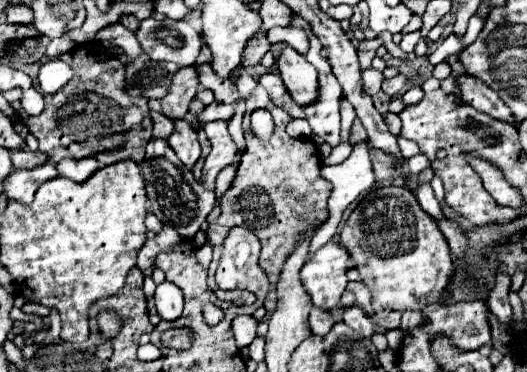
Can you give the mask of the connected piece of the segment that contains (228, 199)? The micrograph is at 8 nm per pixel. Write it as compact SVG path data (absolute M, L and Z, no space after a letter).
M258 85L252 97L248 99L248 109L244 115L250 115L252 109L270 109L274 117L274 133L268 143L260 143L258 139L252 137L248 129L244 129L246 135L246 151L242 155L242 161L238 165L238 173L230 185L230 189L220 197L220 207L222 213L212 223L206 231L208 241L213 245L212 261L208 268L207 283L216 293L219 299L238 303L240 305L251 305L256 301L256 296L247 290L220 289L215 281L214 274L218 267L218 257L220 257L220 245L224 237L228 235L232 225L240 225L246 229L252 229L256 237L262 241L262 251L259 265L266 271L270 279L270 293L264 301L264 307L268 311L276 309L276 283L280 277L280 269L292 249L298 245L298 237L304 233L310 233L314 225L322 223L328 217L326 211L326 199L332 191L332 183L324 181L320 177L320 157L318 149L310 139L296 139L286 133L286 125L292 121L292 117L282 111L280 107L272 105L268 93Z

